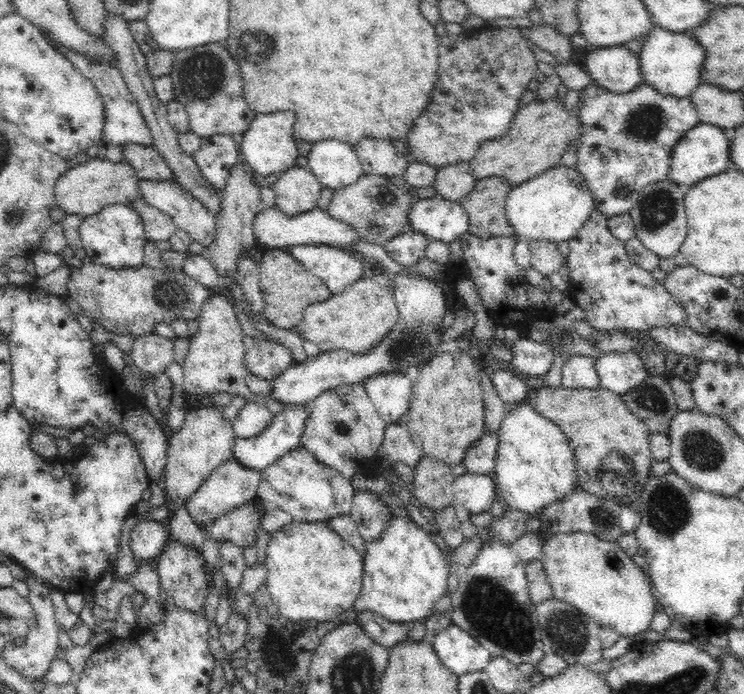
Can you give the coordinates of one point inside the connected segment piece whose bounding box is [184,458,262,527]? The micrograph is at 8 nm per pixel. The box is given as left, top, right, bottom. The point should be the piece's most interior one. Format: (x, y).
(231, 485)

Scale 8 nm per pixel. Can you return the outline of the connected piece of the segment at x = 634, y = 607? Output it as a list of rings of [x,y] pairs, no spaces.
[[[584,532],[554,534],[543,542],[541,561],[556,600],[576,607],[601,627],[614,628],[620,636],[650,629],[656,612],[651,578],[615,542]]]

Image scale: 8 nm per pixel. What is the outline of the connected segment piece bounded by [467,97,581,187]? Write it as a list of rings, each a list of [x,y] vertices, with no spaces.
[[[564,97],[533,100],[516,111],[508,132],[499,139],[484,141],[467,163],[476,179],[498,176],[514,187],[558,165],[561,156],[568,147],[577,143],[580,135],[579,115],[564,107]]]

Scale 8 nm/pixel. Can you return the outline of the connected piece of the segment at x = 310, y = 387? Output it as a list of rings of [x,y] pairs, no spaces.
[[[396,273],[393,275],[394,286],[393,295],[395,296],[395,303],[399,308],[398,320],[390,332],[384,336],[384,340],[370,348],[364,354],[354,354],[346,350],[330,350],[330,352],[322,352],[316,358],[307,358],[304,362],[295,362],[289,366],[280,376],[271,380],[272,392],[270,398],[286,405],[311,405],[311,403],[326,390],[344,386],[348,384],[361,384],[363,380],[368,377],[376,376],[378,373],[387,373],[390,371],[398,371],[400,373],[406,370],[420,370],[423,364],[426,364],[436,353],[436,347],[440,346],[440,337],[442,337],[444,330],[439,330],[439,324],[444,318],[447,306],[447,294],[450,294],[450,285],[444,280],[432,280],[426,277],[420,277],[414,273]]]

